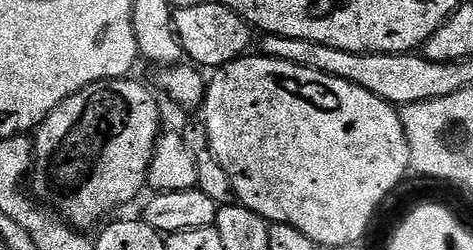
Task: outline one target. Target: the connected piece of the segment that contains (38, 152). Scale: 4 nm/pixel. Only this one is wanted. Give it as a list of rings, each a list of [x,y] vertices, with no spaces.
[[[116,78],[87,85],[54,107],[54,111],[35,130],[30,170],[31,196],[59,214],[74,229],[88,231],[103,213],[118,205],[128,205],[140,192],[145,192],[152,149],[162,132],[159,98],[133,79]]]

